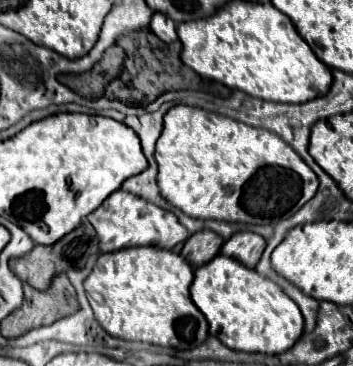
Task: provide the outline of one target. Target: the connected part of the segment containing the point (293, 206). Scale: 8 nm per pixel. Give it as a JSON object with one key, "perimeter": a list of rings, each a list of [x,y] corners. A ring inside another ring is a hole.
{"perimeter":[[[188,105],[166,113],[156,161],[162,197],[198,219],[276,225],[304,207],[318,189],[316,173],[276,133]]]}

